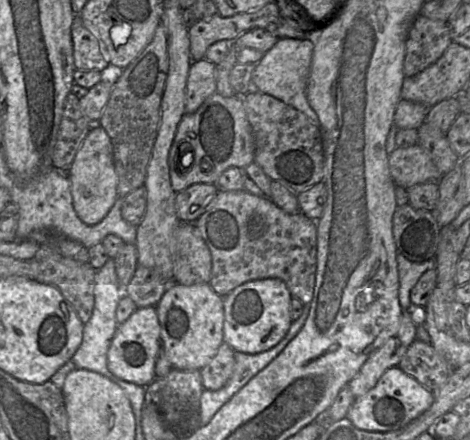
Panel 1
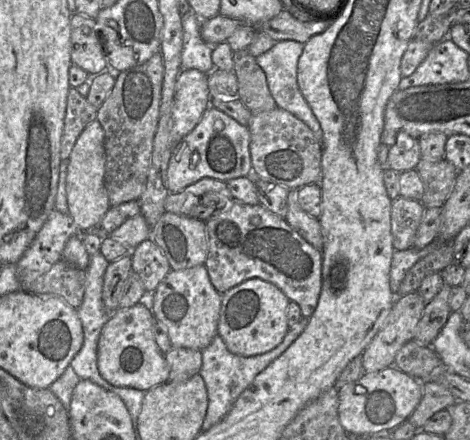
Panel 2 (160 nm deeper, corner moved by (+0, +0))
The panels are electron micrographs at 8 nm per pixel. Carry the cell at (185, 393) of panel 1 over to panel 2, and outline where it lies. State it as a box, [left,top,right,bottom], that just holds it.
[165,347,202,382]

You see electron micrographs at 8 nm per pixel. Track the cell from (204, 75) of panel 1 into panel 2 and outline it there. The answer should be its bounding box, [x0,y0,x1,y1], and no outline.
[172,69,210,148]

